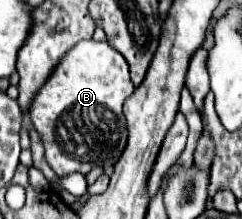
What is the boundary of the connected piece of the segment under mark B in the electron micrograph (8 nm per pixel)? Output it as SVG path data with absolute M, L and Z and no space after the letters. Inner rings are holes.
M92 38L80 40L76 46L72 46L66 52L66 56L56 64L48 80L42 84L42 90L34 94L32 98L34 102L30 104L32 124L44 140L48 164L58 176L68 176L74 172L88 174L92 168L100 166L100 160L104 168L112 168L112 164L116 162L116 158L122 154L126 146L128 134L126 134L126 120L122 114L122 104L132 92L134 92L134 84L130 80L128 62L108 42L96 42ZM64 110L66 110L66 136L62 134L64 132L64 122L62 122Z

